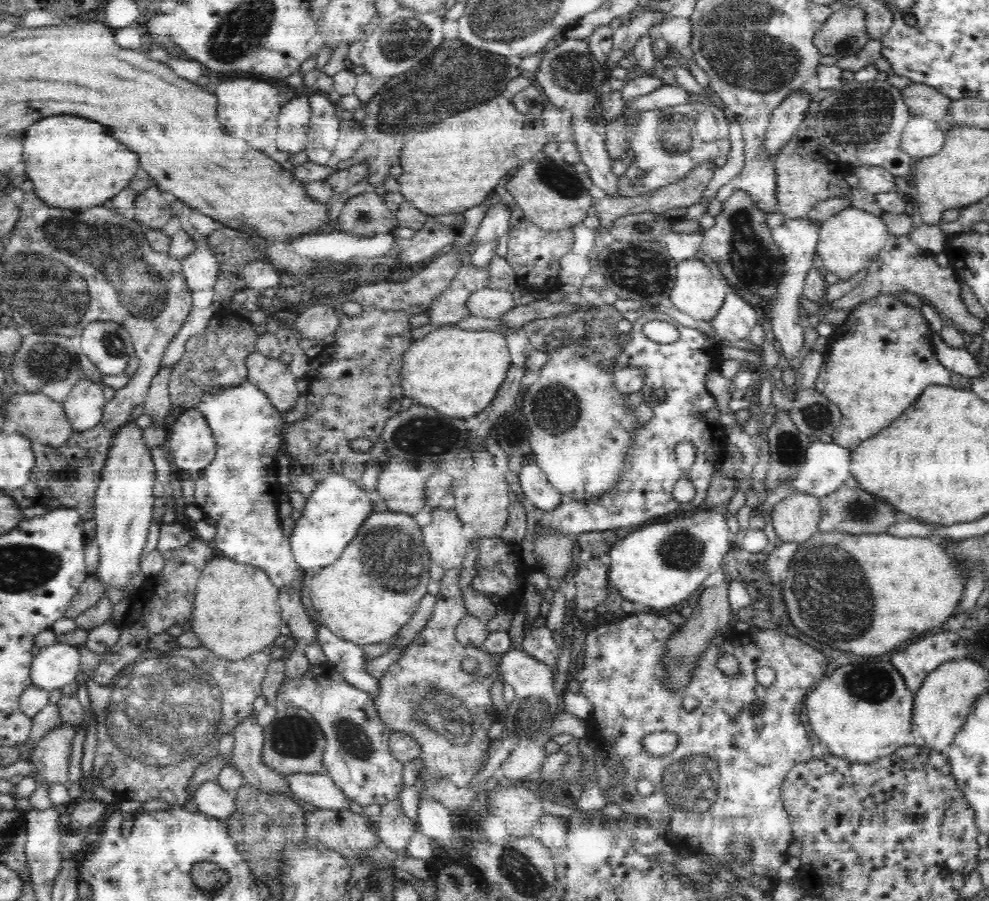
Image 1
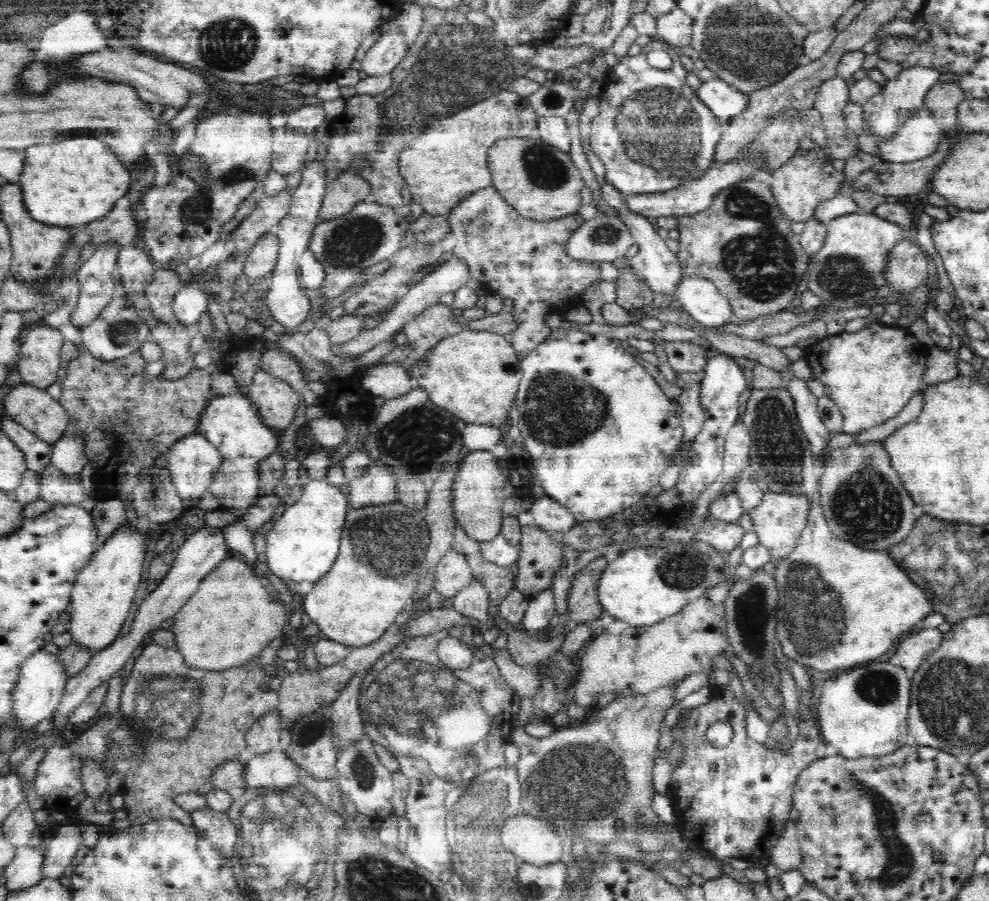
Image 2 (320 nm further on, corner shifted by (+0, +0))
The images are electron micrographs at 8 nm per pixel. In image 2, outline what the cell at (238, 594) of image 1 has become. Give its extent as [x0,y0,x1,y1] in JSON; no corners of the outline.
[171,558,288,671]

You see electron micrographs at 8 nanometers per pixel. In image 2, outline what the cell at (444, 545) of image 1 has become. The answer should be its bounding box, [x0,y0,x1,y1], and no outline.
[434,548,474,598]

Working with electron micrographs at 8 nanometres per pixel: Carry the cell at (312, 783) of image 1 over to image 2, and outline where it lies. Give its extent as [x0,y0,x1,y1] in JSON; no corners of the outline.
[243,749,307,789]

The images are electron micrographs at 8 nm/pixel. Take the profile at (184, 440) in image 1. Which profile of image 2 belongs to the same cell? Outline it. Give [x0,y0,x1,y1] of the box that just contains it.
[165,432,223,506]

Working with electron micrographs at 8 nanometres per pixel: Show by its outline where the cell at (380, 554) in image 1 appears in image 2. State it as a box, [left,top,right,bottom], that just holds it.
[302,502,430,649]

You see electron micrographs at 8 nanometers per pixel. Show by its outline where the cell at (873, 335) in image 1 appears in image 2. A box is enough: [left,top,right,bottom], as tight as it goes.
[804,322,930,434]

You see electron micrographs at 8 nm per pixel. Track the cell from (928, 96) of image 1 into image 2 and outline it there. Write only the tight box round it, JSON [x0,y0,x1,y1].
[923,82,968,132]

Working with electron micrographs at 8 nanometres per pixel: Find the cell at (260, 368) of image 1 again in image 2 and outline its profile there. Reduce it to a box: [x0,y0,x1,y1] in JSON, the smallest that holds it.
[244,369,301,433]

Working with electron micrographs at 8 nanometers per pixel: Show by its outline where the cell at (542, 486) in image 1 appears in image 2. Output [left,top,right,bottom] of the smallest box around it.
[530,496,576,532]

